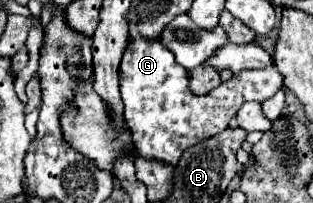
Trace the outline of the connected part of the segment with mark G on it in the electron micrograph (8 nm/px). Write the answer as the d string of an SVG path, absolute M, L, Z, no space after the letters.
M136 35L124 49L120 63L124 119L132 131L136 151L144 159L176 165L188 147L194 147L208 137L222 133L244 101L264 103L274 93L278 93L284 85L284 77L276 67L260 71L244 69L240 73L234 73L230 81L220 83L220 87L200 97L190 91L188 83L188 71L176 63L172 51L168 51L160 39L146 39L142 35Z

